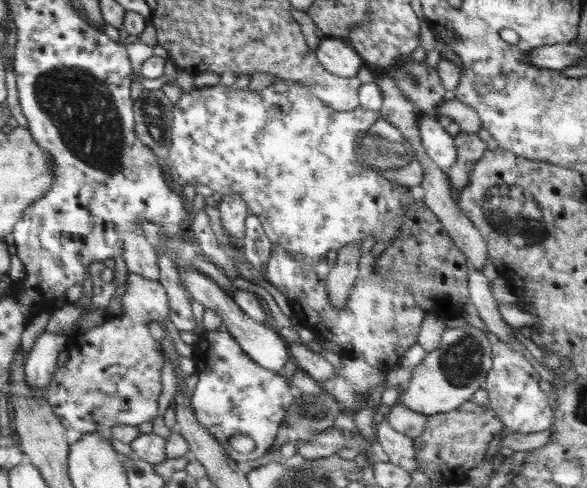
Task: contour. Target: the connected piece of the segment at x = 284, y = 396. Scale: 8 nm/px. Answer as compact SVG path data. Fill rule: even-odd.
M222 326L212 332L203 333L191 358L198 374L198 383L191 398L195 420L201 424L220 444L224 452L238 464L244 466L248 460L264 457L274 442L286 410L296 396L283 374L272 372L256 364ZM234 434L247 434L256 443L250 453L233 449L228 439Z

